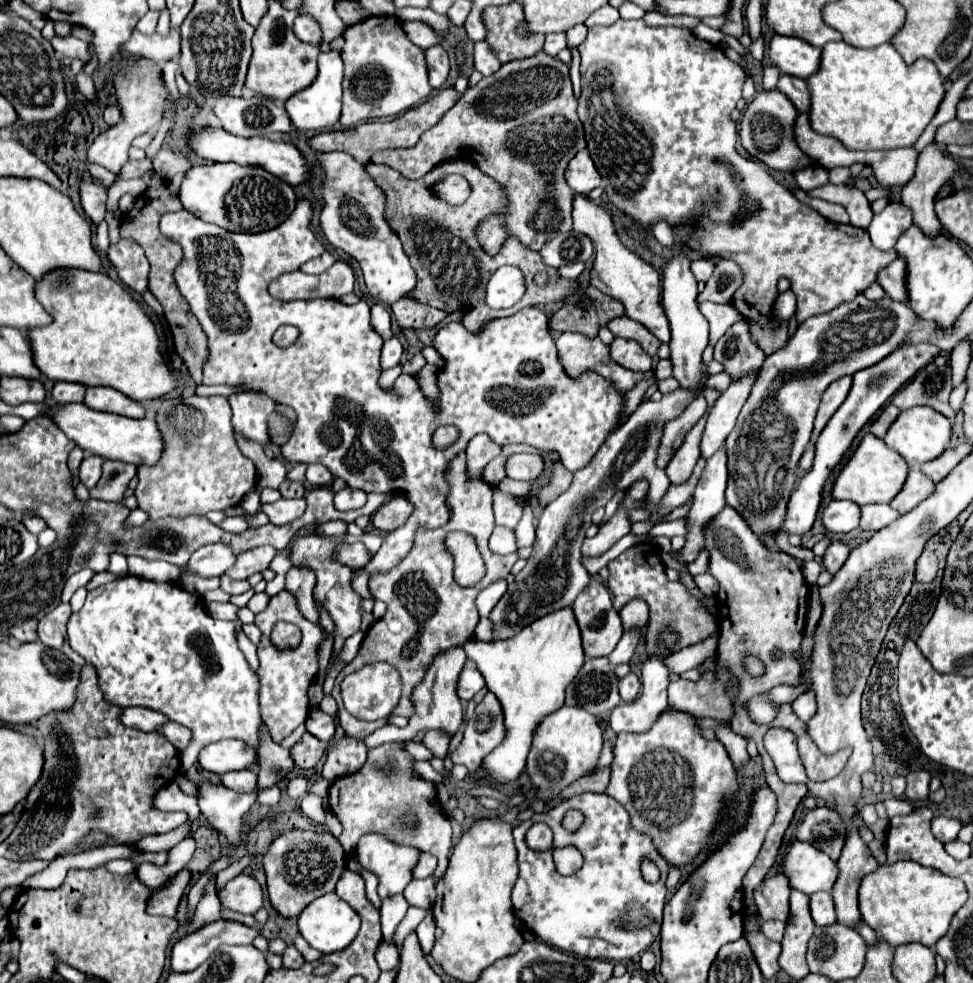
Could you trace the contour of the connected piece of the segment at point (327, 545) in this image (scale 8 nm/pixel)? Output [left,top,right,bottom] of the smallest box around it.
[292,521,362,641]

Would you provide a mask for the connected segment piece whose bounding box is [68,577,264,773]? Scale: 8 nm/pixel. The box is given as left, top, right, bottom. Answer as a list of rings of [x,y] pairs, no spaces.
[[[142,577],[118,579],[88,591],[84,607],[68,619],[68,641],[86,663],[94,665],[100,691],[108,703],[118,707],[148,707],[192,731],[190,745],[180,753],[182,771],[197,762],[199,752],[210,741],[240,739],[254,749],[254,771],[258,773],[260,729],[264,727],[260,713],[260,681],[238,647],[234,623],[212,619],[204,611],[202,597],[184,591],[178,583],[156,583]]]

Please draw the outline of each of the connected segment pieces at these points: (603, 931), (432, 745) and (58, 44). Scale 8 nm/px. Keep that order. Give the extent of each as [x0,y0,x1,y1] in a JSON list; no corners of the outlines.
[[512,793,668,961],[424,731,450,759],[50,35,90,65]]

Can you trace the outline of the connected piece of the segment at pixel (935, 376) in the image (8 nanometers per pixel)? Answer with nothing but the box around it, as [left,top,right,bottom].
[892,363,954,419]

